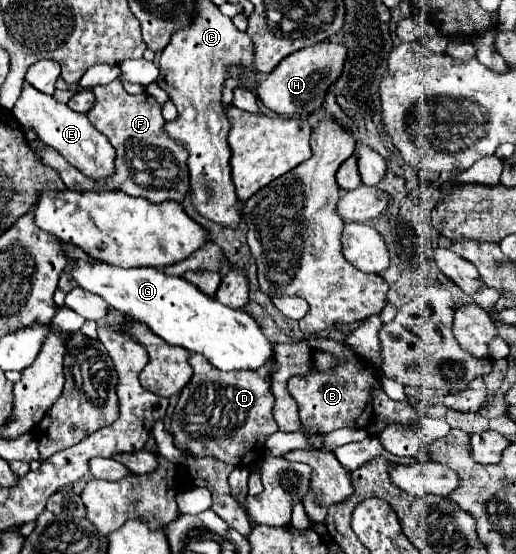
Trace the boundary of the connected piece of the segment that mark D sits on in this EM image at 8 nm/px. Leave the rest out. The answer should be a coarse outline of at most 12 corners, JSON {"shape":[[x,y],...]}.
{"shape":[[191,356],[171,418],[177,448],[261,462],[273,360],[221,372]]}

